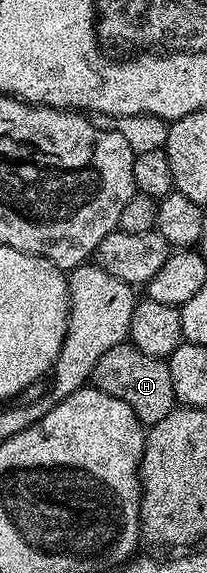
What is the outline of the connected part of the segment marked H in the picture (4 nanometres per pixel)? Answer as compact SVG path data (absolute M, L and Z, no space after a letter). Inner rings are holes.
M130 343L113 347L101 355L91 372L90 384L105 391L105 395L113 395L113 399L121 399L121 403L129 403L137 419L147 427L161 423L161 419L177 407L170 364L162 357L145 355L145 351Z

